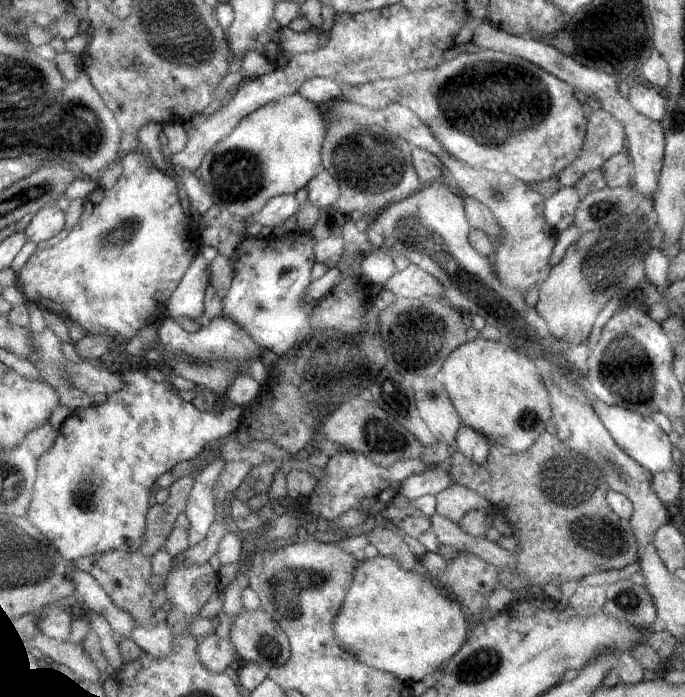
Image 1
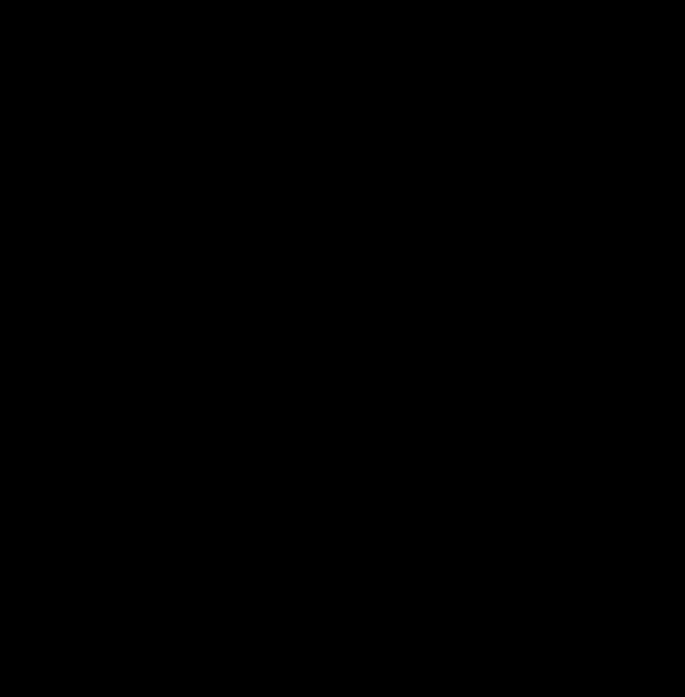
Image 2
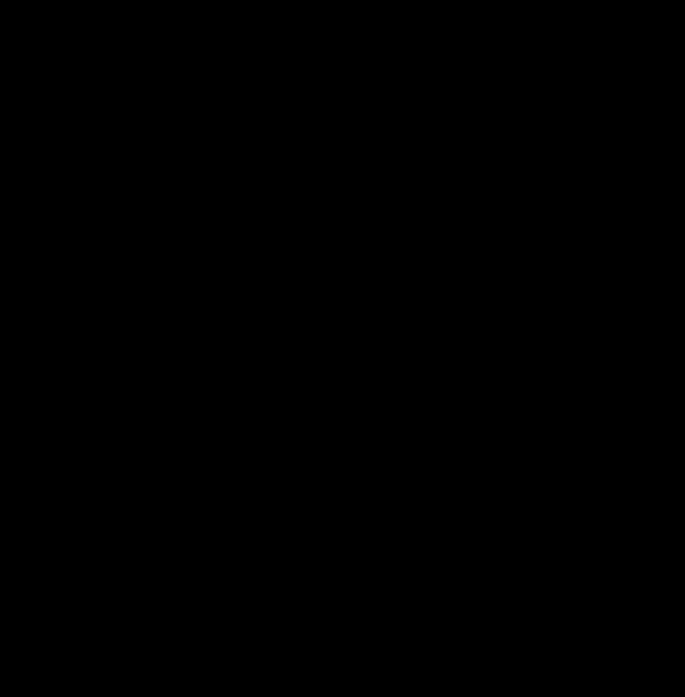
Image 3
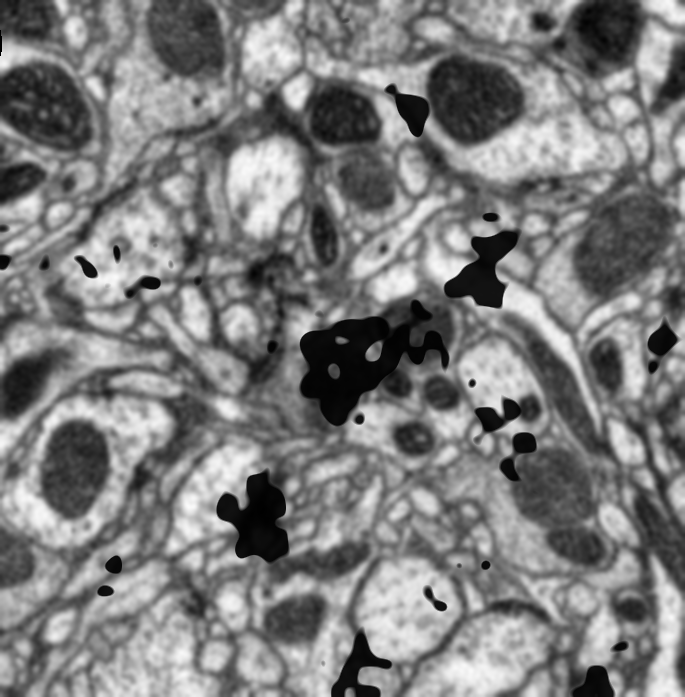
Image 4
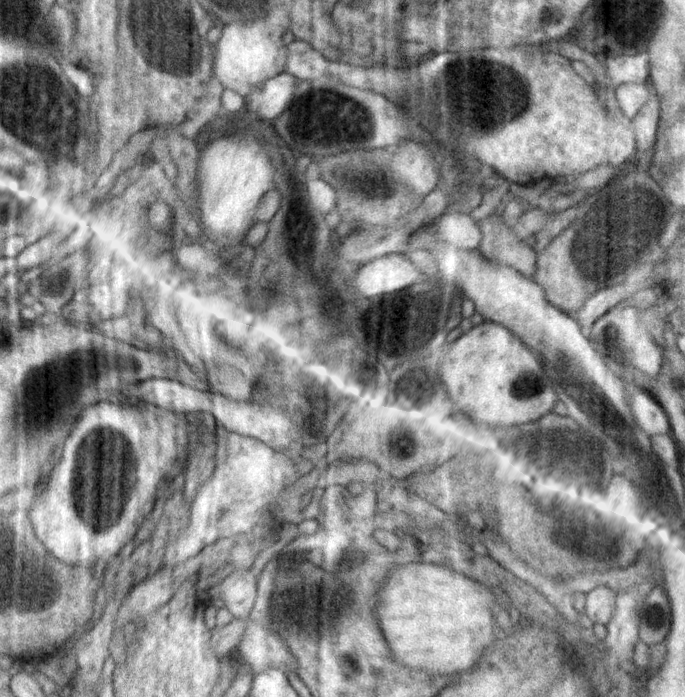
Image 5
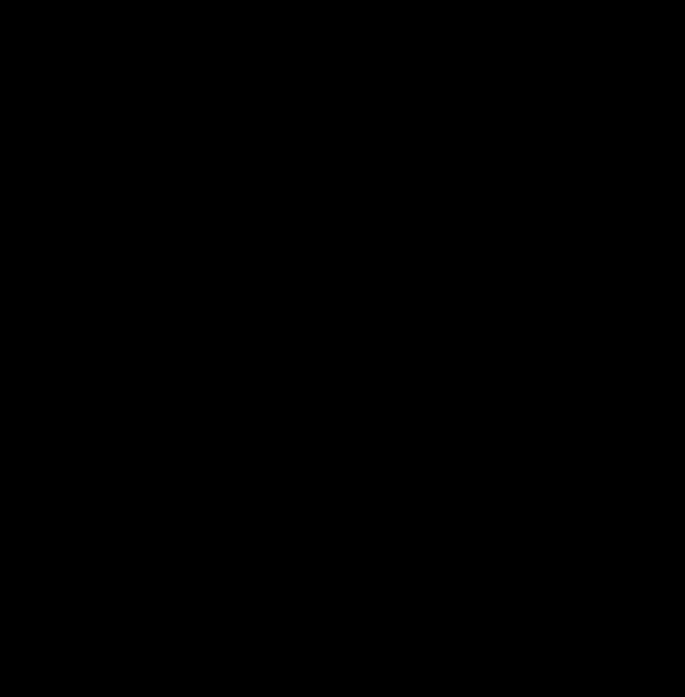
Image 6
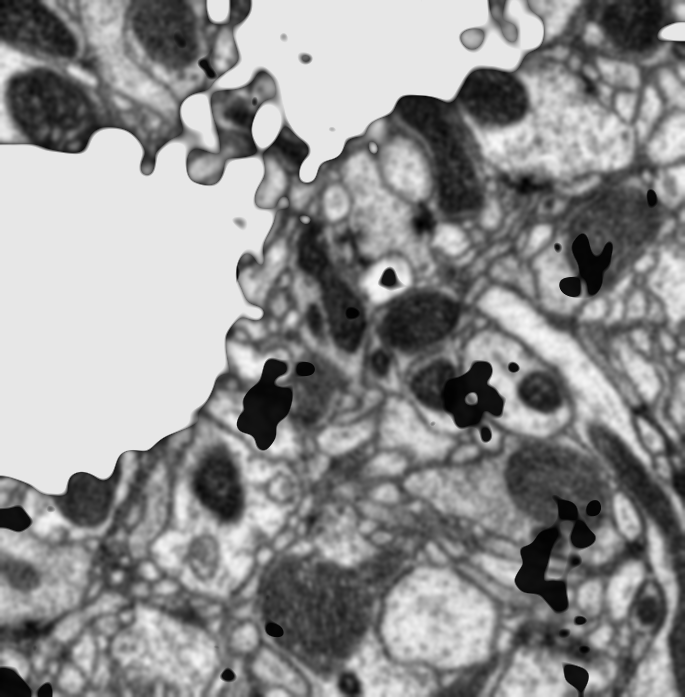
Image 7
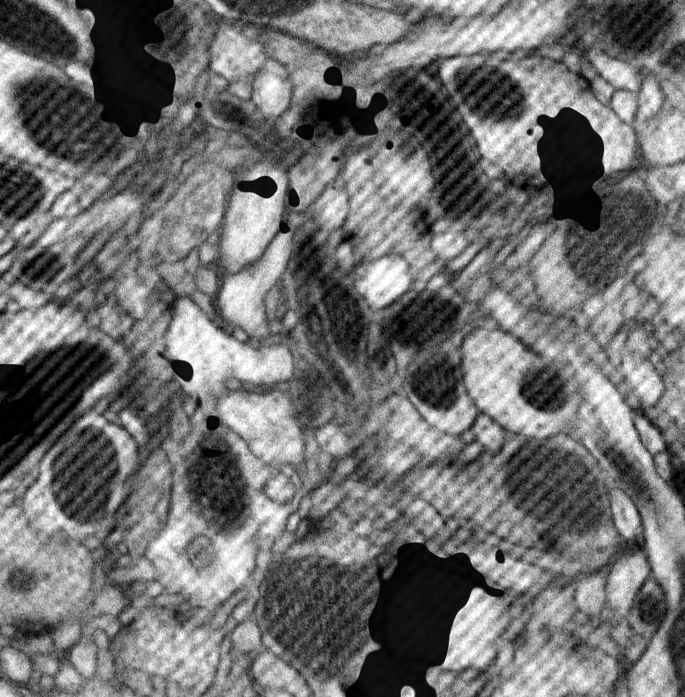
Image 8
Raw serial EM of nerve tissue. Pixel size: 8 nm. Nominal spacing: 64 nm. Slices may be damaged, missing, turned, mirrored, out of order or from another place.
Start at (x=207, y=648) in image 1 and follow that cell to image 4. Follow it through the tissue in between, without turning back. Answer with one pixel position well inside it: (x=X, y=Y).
(x=216, y=656)

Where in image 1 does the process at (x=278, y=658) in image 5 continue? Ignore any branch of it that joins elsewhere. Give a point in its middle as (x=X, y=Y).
(x=257, y=637)

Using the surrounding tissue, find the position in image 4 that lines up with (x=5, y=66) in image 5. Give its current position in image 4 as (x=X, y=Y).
(x=21, y=73)

